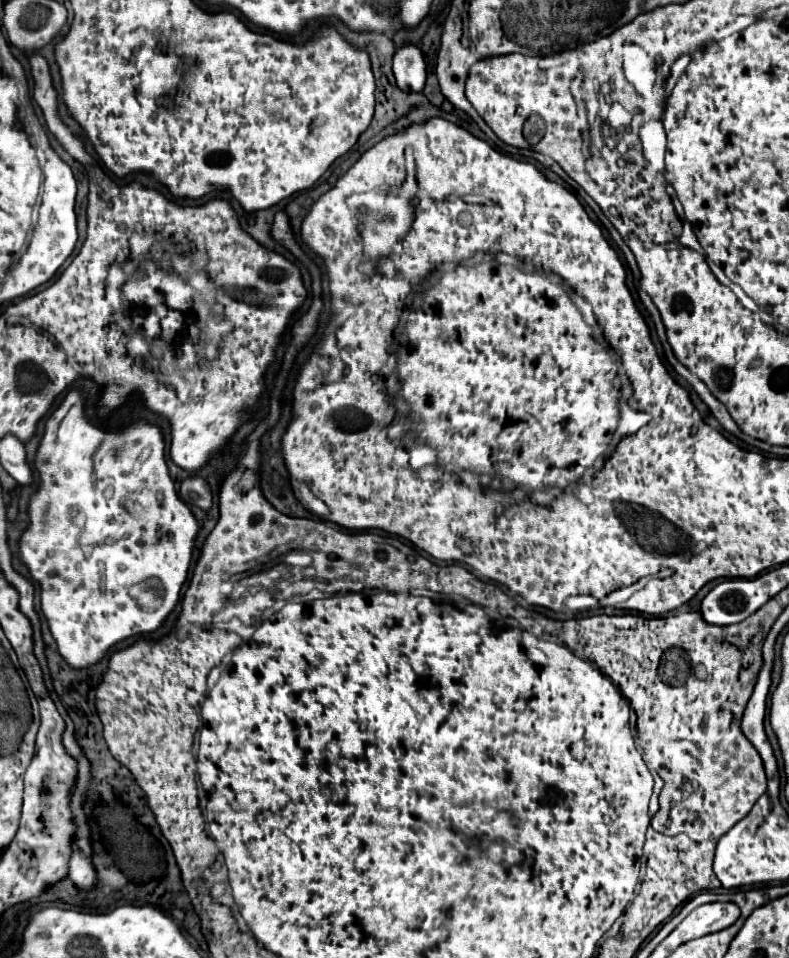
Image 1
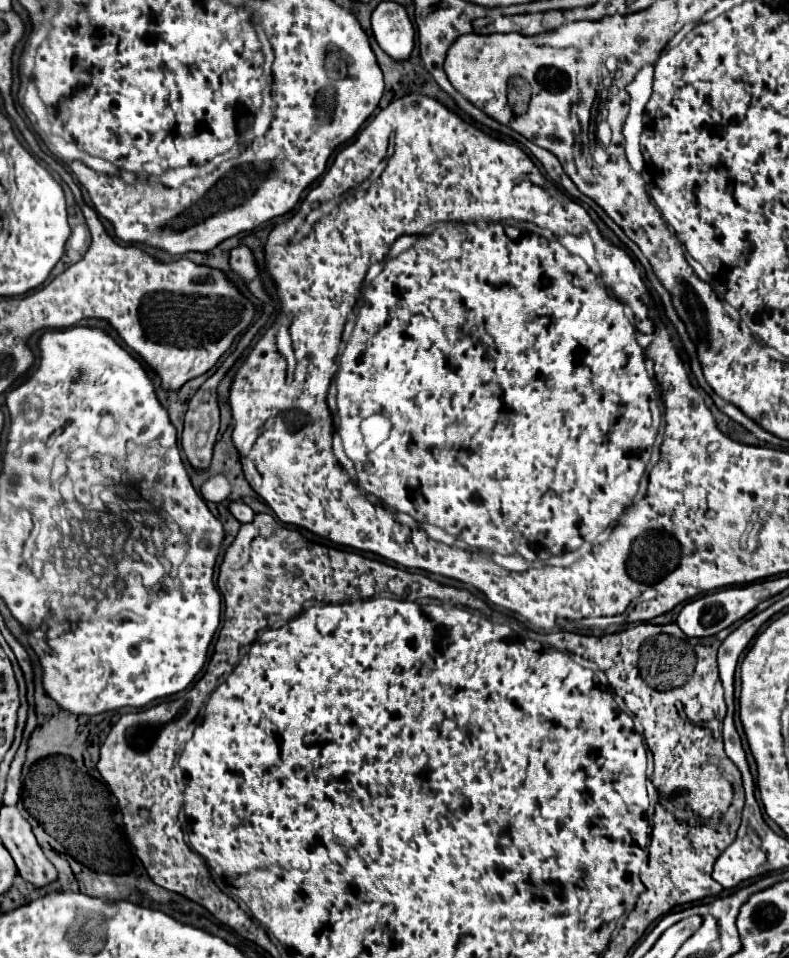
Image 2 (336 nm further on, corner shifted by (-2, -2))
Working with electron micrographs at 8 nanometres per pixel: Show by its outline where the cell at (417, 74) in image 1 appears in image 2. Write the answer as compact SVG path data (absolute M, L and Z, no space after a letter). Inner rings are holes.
M381 1L371 17L373 35L379 47L395 61L407 61L415 49L415 29L405 7L395 1Z

